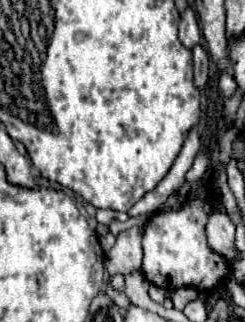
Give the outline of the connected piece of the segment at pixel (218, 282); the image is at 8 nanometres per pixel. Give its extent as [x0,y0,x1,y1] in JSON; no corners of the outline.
[143,198,229,294]

